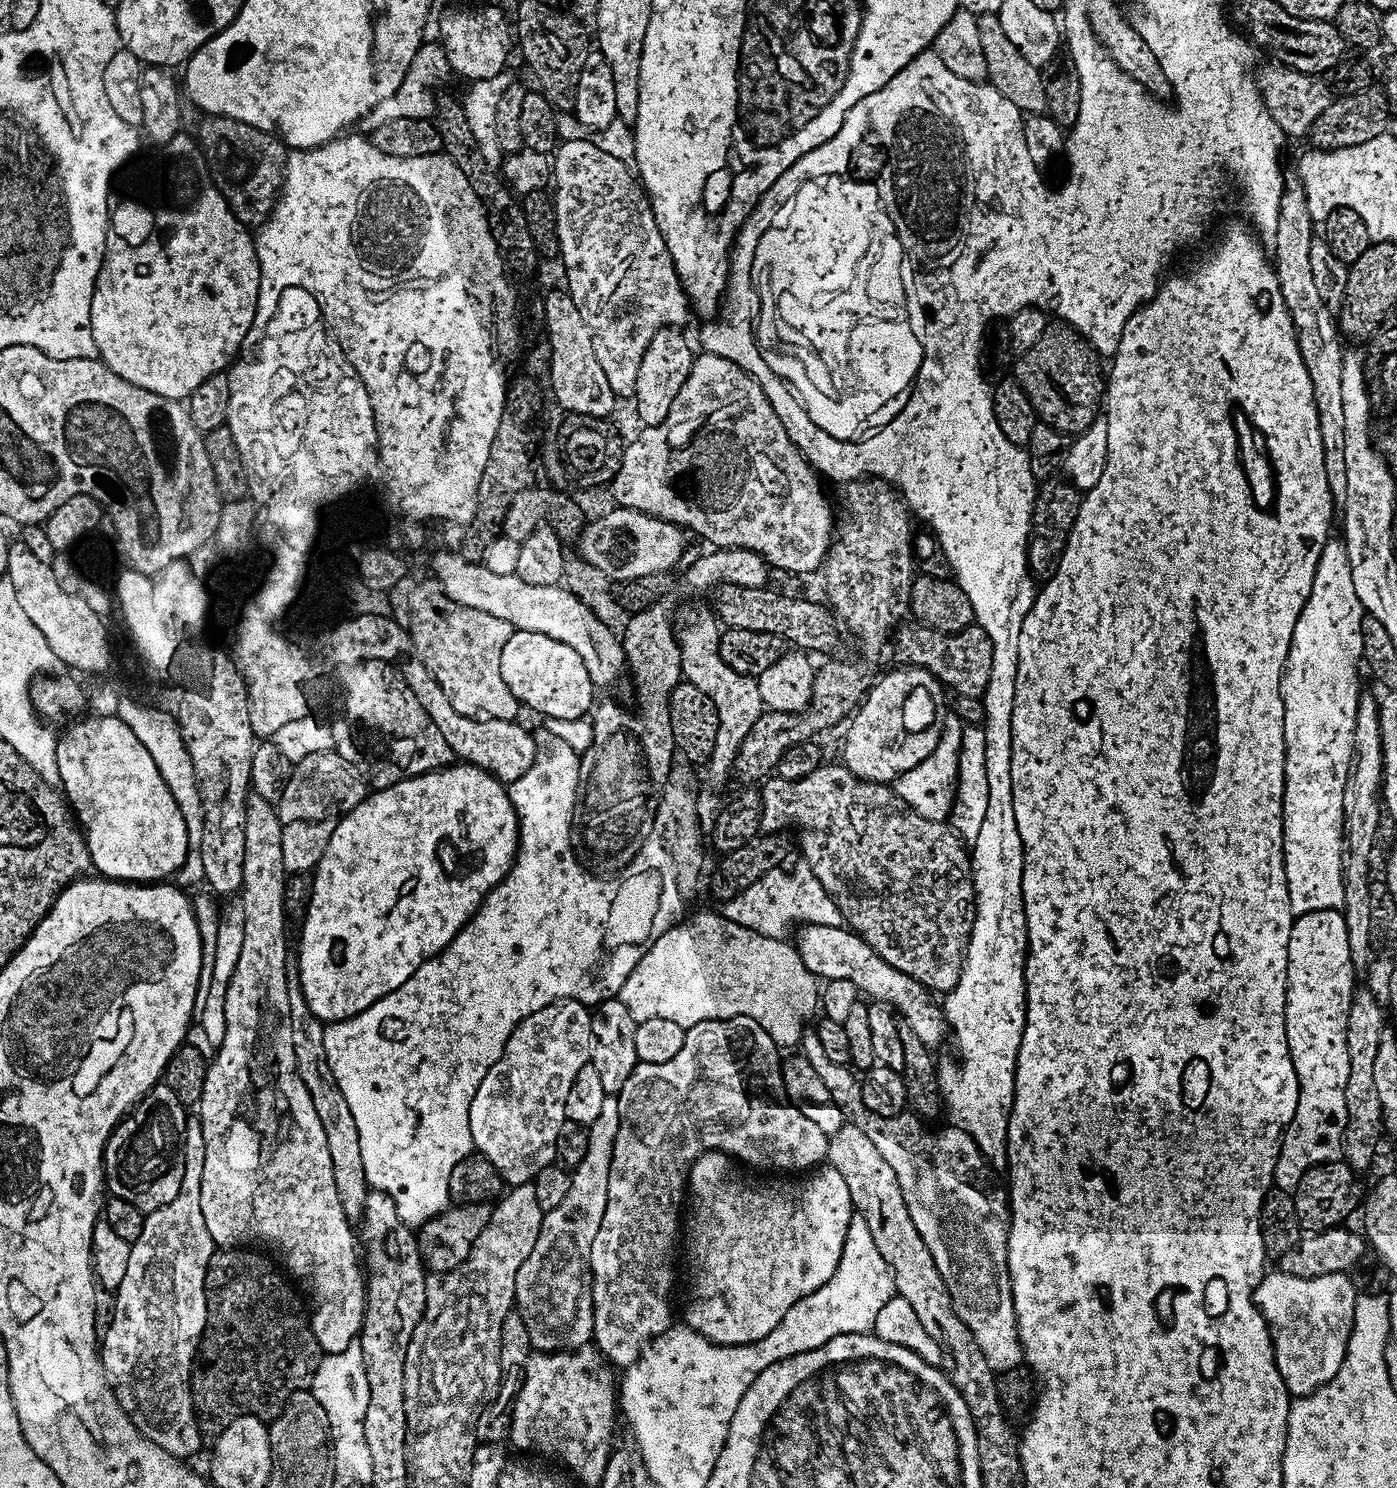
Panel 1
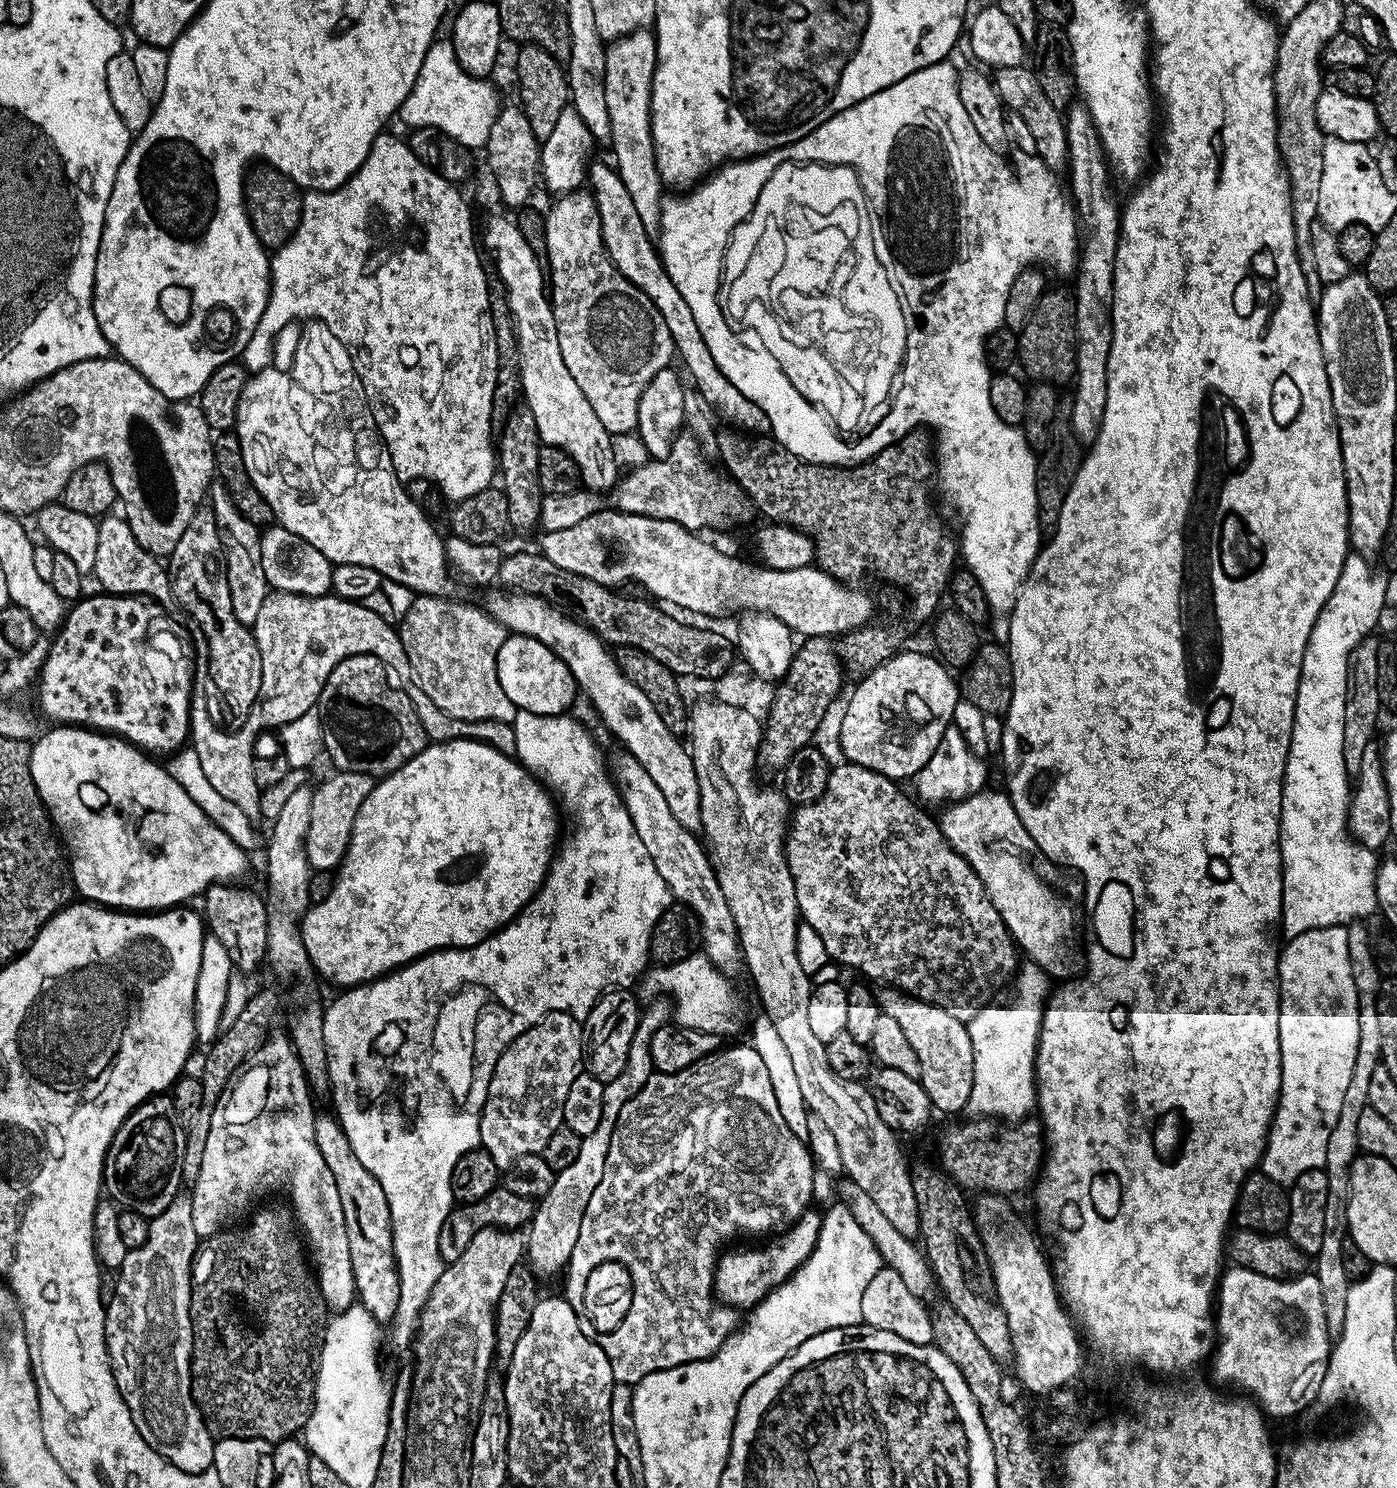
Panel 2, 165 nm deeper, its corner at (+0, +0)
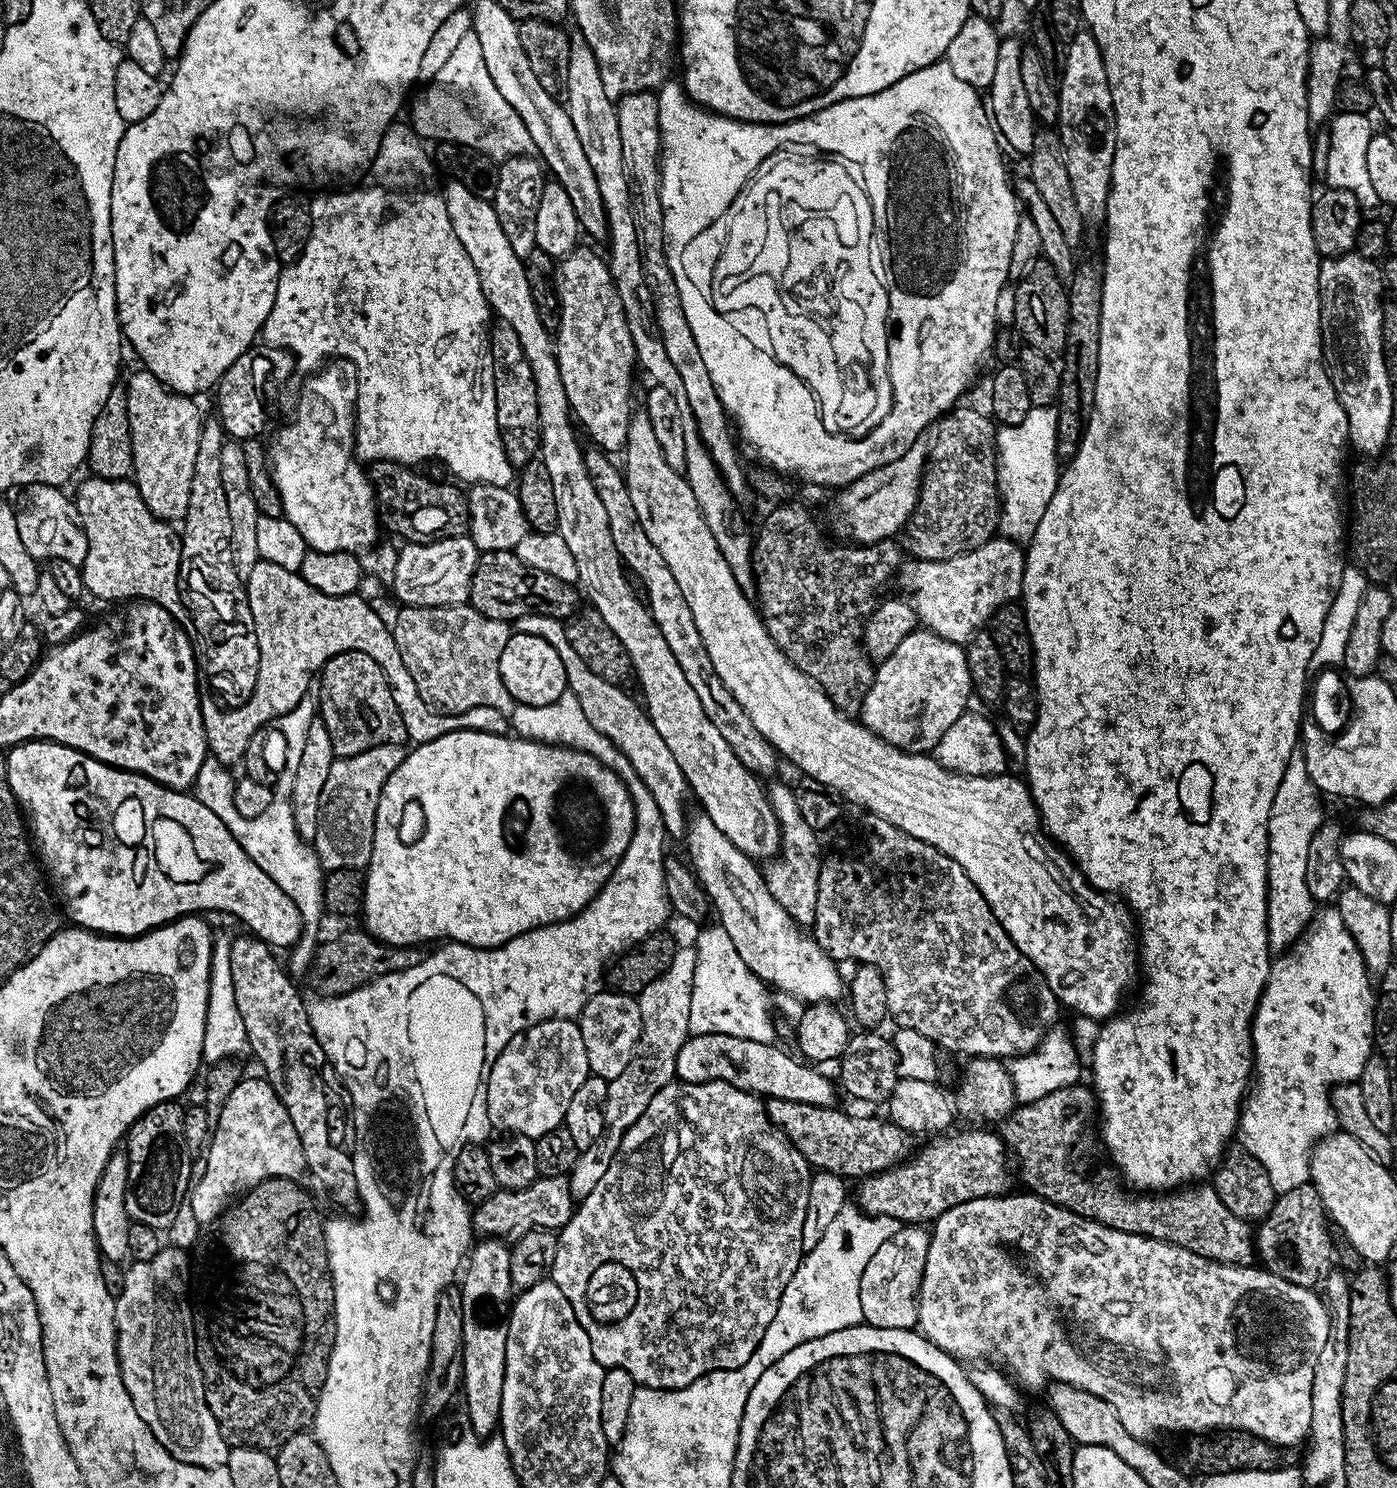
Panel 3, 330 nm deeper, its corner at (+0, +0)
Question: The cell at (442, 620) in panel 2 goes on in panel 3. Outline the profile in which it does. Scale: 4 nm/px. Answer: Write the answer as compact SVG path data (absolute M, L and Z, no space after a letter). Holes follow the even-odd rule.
M471 603L454 606L422 606L413 608L404 606L399 609L396 621L391 621L392 637L398 646L398 654L402 654L402 662L406 662L406 670L410 670L410 678L414 678L414 686L418 686L418 694L424 703L444 714L458 712L475 713L478 706L490 706L503 716L511 717L516 709L516 701L506 690L500 673L502 650L506 650L506 642L512 636L513 629L507 620L486 618Z

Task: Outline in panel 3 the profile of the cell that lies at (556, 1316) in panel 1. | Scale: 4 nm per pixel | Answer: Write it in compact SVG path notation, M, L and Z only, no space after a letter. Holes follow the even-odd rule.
M677 947L674 954L674 962L670 962L670 970L666 970L666 974L662 974L662 978L654 978L654 982L650 982L650 986L646 986L646 990L640 992L638 997L640 1009L642 1010L640 1047L637 1048L635 1056L632 1057L630 1066L626 1066L626 1070L622 1070L622 1074L618 1074L618 1078L608 1081L608 1097L604 1099L604 1130L607 1134L599 1136L594 1142L594 1146L583 1149L576 1160L575 1166L572 1167L572 1171L568 1173L568 1185L573 1197L583 1198L588 1196L590 1190L594 1190L594 1186L598 1186L598 1182L602 1182L602 1178L606 1178L606 1170L610 1170L610 1162L614 1158L617 1146L617 1141L615 1139L611 1140L610 1136L612 1135L613 1138L619 1137L639 1118L641 1112L646 1110L646 1106L650 1106L650 1098L654 1094L658 1094L658 1090L662 1090L666 1085L673 1083L677 1079L675 1059L678 1058L679 1050L690 1037L688 1030L688 1023L690 1022L690 994L694 986L695 965L695 947Z

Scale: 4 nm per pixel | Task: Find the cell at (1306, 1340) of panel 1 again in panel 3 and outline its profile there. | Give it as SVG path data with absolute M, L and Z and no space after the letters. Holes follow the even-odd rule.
M1016 1195L967 1200L943 1212L931 1225L929 1253L926 1254L920 1292L916 1296L918 1328L930 1343L964 1362L976 1357L991 1358L1028 1388L1043 1389L1052 1381L1086 1390L1106 1401L1118 1414L1122 1426L1126 1426L1134 1438L1143 1441L1152 1438L1148 1436L1155 1432L1208 1434L1212 1432L1211 1428L1239 1430L1277 1446L1296 1444L1303 1436L1305 1439L1309 1435L1314 1366L1318 1366L1318 1354L1322 1354L1322 1345L1330 1334L1324 1301L1313 1289L1294 1286L1294 1282L1286 1282L1260 1266L1214 1262L1165 1240L1151 1240L1149 1236L1107 1228L1097 1220L1088 1220L1076 1212L1051 1204L1041 1196Z

